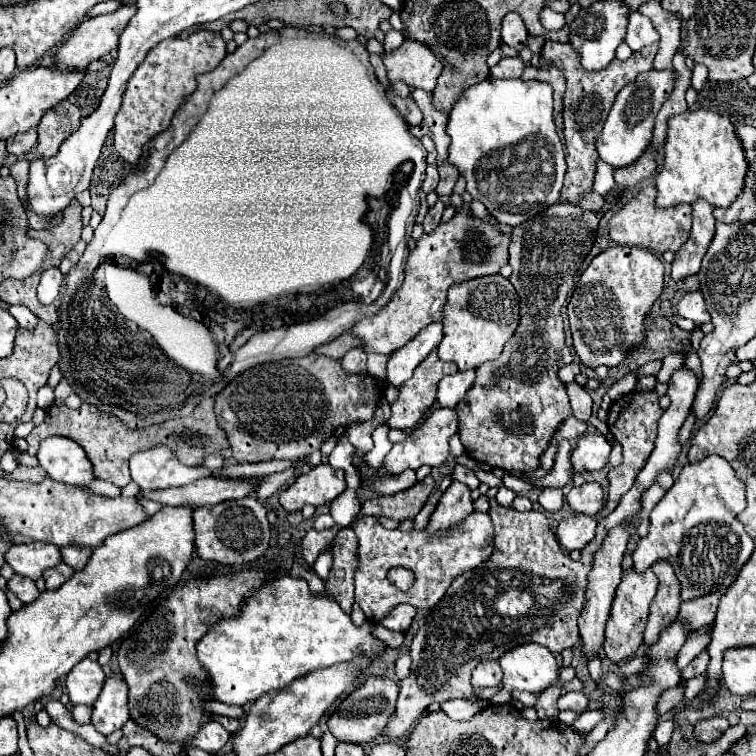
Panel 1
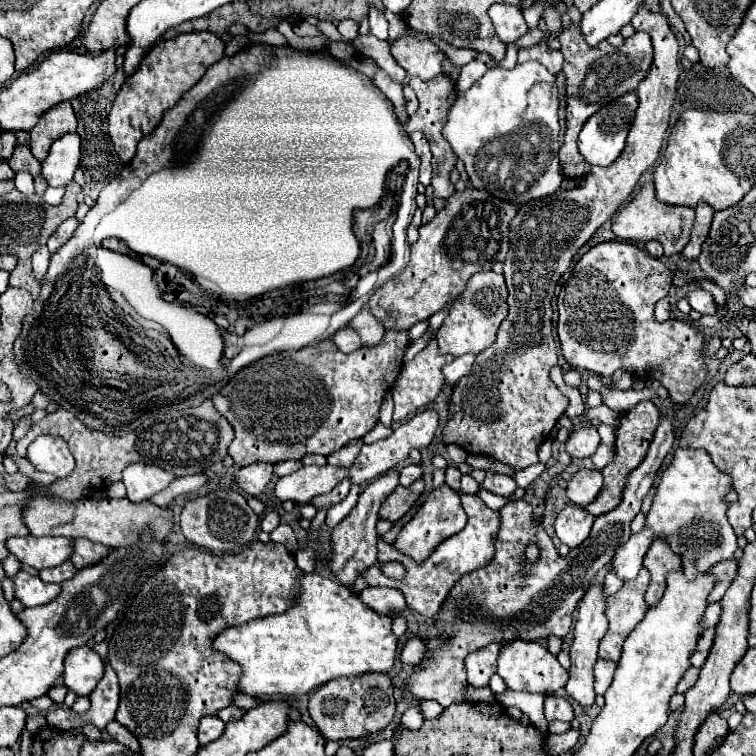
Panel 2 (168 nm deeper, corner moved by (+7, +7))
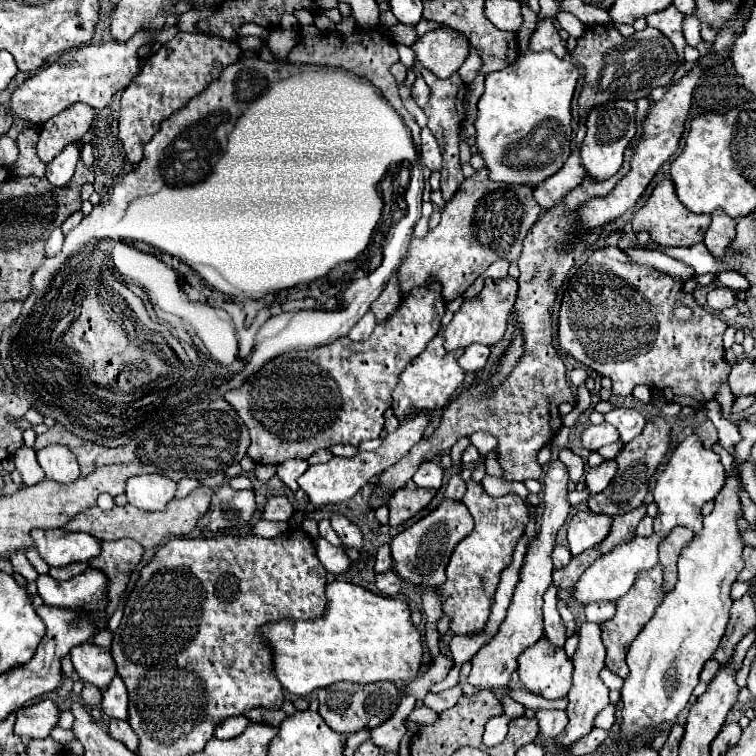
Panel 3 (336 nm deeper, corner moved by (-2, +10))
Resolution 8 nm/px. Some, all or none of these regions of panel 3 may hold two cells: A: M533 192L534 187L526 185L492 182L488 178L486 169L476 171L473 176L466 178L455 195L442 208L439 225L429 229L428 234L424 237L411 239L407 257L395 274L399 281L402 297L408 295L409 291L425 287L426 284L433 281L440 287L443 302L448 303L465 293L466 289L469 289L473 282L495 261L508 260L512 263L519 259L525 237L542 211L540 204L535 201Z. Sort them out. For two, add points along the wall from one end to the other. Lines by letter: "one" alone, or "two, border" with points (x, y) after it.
A: one

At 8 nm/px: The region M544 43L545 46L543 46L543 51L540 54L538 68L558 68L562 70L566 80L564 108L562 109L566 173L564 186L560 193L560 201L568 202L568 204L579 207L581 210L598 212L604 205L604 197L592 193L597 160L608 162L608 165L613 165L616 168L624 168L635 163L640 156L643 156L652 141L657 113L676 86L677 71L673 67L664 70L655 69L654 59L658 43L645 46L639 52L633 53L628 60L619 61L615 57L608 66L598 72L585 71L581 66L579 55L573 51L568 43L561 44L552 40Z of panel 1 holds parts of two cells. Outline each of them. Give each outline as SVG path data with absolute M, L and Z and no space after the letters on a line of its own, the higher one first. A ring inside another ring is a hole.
M545 41L538 68L558 68L562 70L566 80L564 94L564 108L562 116L564 120L566 173L564 186L561 189L560 201L568 202L572 206L598 212L604 205L604 197L592 193L592 186L596 175L596 163L599 159L596 151L596 139L603 131L609 110L617 97L617 94L629 82L635 81L639 74L649 72L654 68L654 59L658 49L658 43L645 46L639 52L635 52L628 60L619 61L617 57L608 66L598 72L587 72L582 68L579 55L567 43Z
M655 67L629 82L617 94L609 110L603 131L596 139L599 159L616 168L624 168L643 156L652 141L655 118L673 92L677 81L676 68L656 70Z

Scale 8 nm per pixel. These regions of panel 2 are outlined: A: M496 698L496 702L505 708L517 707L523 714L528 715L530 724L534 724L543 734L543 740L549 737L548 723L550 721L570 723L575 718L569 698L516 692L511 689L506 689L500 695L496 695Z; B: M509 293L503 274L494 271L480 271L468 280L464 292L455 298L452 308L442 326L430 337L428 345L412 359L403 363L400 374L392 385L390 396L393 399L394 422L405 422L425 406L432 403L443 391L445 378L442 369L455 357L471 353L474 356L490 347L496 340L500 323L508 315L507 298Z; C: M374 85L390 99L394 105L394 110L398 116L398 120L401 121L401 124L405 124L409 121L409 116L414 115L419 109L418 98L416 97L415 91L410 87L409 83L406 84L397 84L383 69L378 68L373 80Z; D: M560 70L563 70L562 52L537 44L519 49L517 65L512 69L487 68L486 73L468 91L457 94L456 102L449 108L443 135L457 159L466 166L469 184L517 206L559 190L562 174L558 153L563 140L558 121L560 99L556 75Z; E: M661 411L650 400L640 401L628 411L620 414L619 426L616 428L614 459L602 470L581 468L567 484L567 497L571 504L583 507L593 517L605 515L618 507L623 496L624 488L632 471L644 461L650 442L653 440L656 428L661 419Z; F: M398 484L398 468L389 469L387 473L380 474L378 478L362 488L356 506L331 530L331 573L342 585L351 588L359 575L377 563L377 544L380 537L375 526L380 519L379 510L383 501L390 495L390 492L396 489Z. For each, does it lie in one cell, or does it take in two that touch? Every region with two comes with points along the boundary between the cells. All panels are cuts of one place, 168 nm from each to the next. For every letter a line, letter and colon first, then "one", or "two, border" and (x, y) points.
A: two, border (545, 696), (542, 703), (542, 712), (543, 716), (549, 721)
B: two, border (433, 335), (437, 348), (441, 353), (449, 353), (455, 356)
C: two, border (403, 84), (402, 94), (405, 98), (405, 110), (409, 115)
D: two, border (517, 64), (532, 59), (536, 60), (555, 75)
E: two, border (601, 470), (602, 485), (595, 497), (583, 507)
F: one

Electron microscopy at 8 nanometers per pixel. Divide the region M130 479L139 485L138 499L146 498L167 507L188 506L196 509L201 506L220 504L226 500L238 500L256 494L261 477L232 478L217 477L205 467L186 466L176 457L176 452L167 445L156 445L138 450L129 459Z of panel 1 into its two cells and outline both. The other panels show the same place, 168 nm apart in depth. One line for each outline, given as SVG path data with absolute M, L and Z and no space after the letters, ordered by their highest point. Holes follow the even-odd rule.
M156 445L138 450L129 459L130 479L139 485L140 491L185 486L198 478L212 475L205 467L186 466L167 445Z
M209 475L198 478L191 484L166 489L140 491L138 499L146 498L167 507L188 506L196 509L201 506L220 504L226 500L238 500L256 494L261 477L232 478Z

